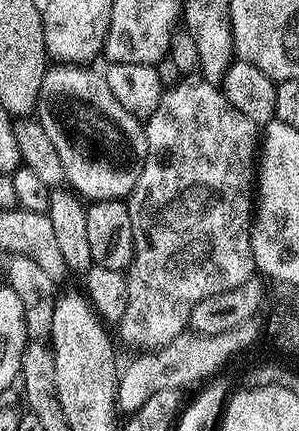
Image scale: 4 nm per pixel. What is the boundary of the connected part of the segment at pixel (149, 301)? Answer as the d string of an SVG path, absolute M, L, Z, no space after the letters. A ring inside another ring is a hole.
M187 78L164 91L157 110L146 117L145 135L147 157L137 186L126 197L135 231L135 256L125 273L129 306L125 306L125 318L119 320L117 331L125 343L154 350L185 331L191 323L193 306L201 298L233 290L256 271L255 255L251 253L251 222L261 132L241 110L229 106L216 85L202 78Z

